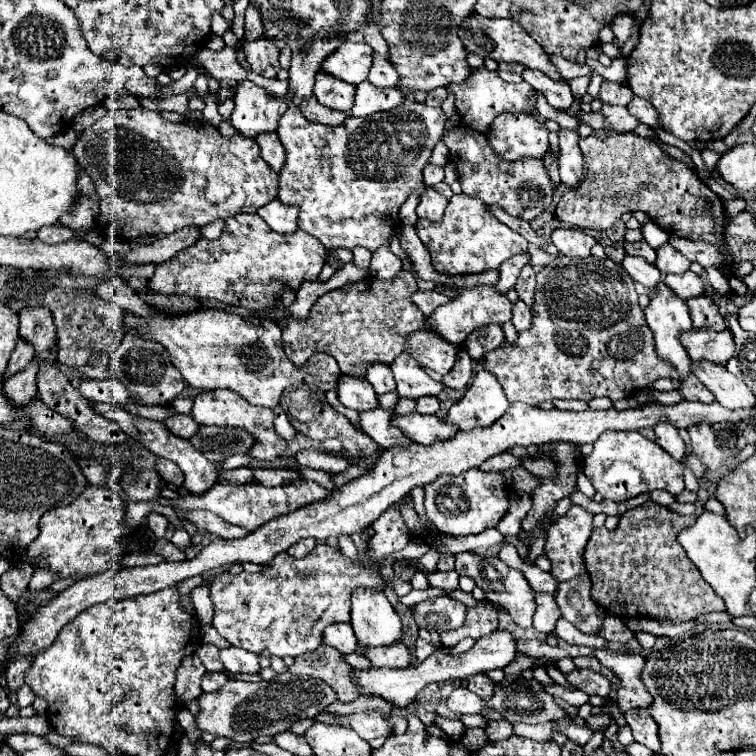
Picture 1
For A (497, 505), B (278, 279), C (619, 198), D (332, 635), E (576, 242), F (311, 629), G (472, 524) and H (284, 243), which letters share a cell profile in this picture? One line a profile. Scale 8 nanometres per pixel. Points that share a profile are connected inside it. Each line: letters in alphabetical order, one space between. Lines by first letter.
A G
B H
C
D
E
F

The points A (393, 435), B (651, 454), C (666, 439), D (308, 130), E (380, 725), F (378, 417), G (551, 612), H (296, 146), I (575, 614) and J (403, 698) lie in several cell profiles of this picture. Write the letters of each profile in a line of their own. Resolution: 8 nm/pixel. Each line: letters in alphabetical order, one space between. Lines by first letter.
A F
B
C
D H
E
G
I
J

